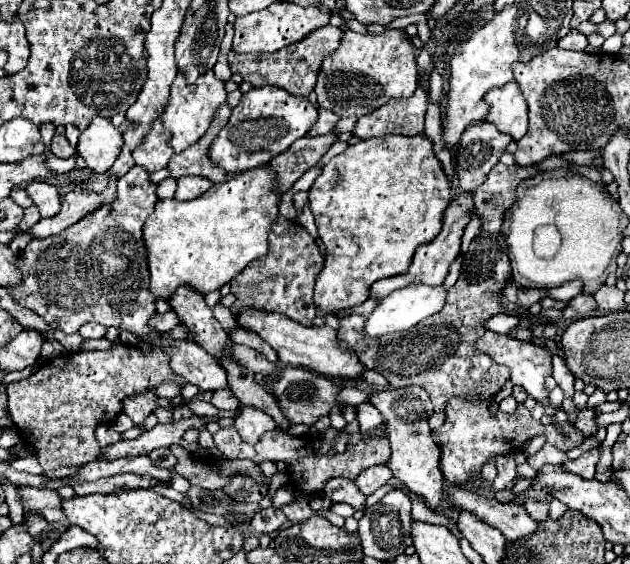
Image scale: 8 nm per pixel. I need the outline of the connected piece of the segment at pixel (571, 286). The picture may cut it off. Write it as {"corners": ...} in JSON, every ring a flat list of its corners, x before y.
{"corners":[[569,281,565,283,563,287,551,287,551,289,545,289,545,295,547,297,553,297,555,301,571,301,575,295,581,293,581,281]]}

